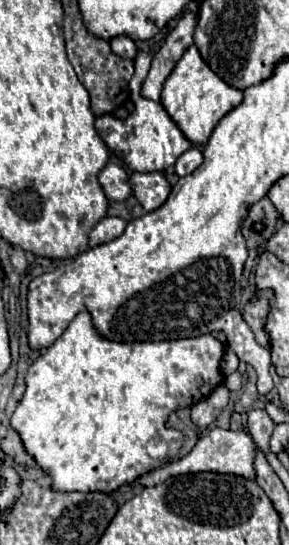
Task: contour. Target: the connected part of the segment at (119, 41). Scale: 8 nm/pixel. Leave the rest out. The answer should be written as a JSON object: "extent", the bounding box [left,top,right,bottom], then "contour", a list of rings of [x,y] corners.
{"extent":[110,36,136,58],"contour":[[[126,36],[112,38],[110,46],[112,46],[112,52],[122,56],[122,58],[134,58],[136,56],[136,44],[130,38],[126,38]]]}

